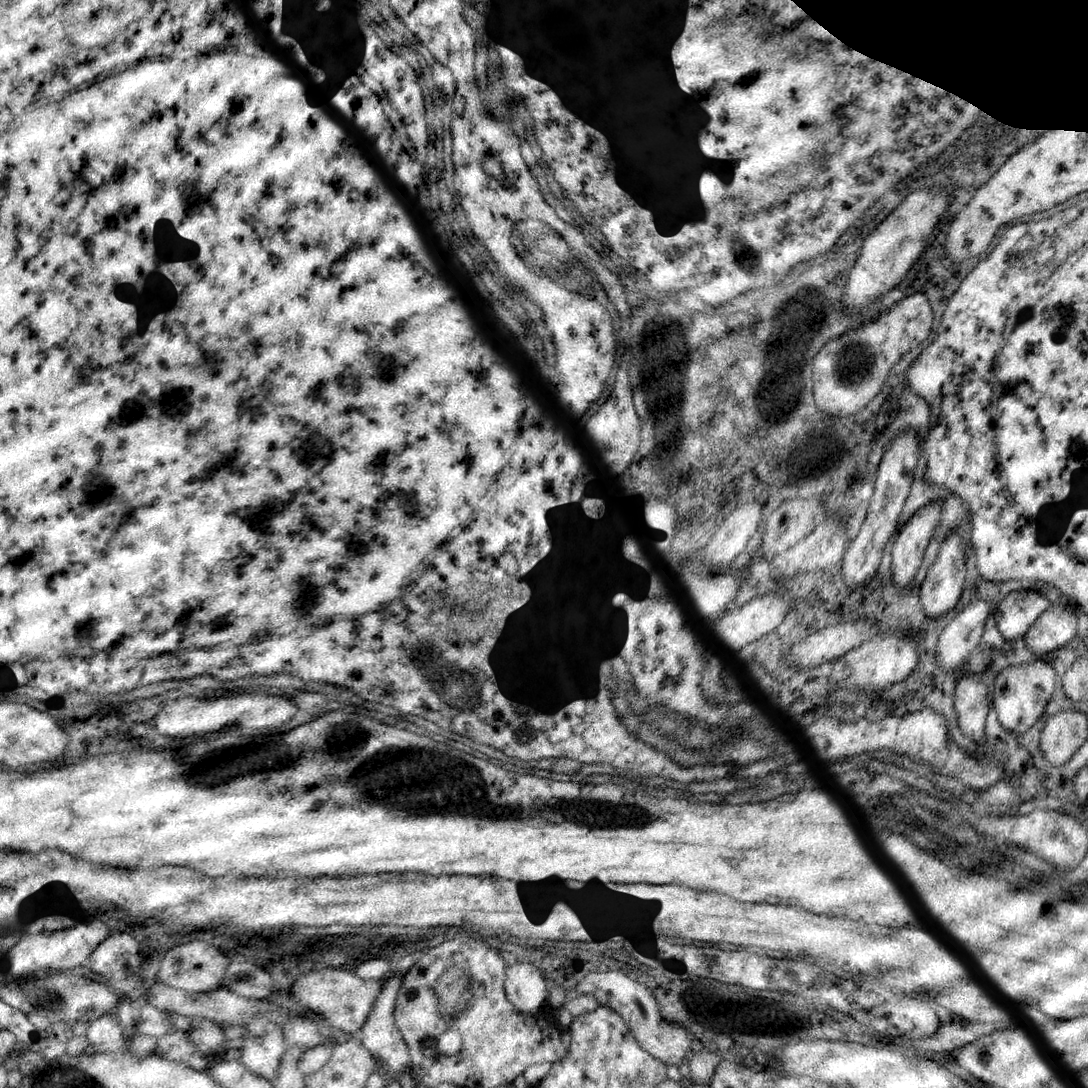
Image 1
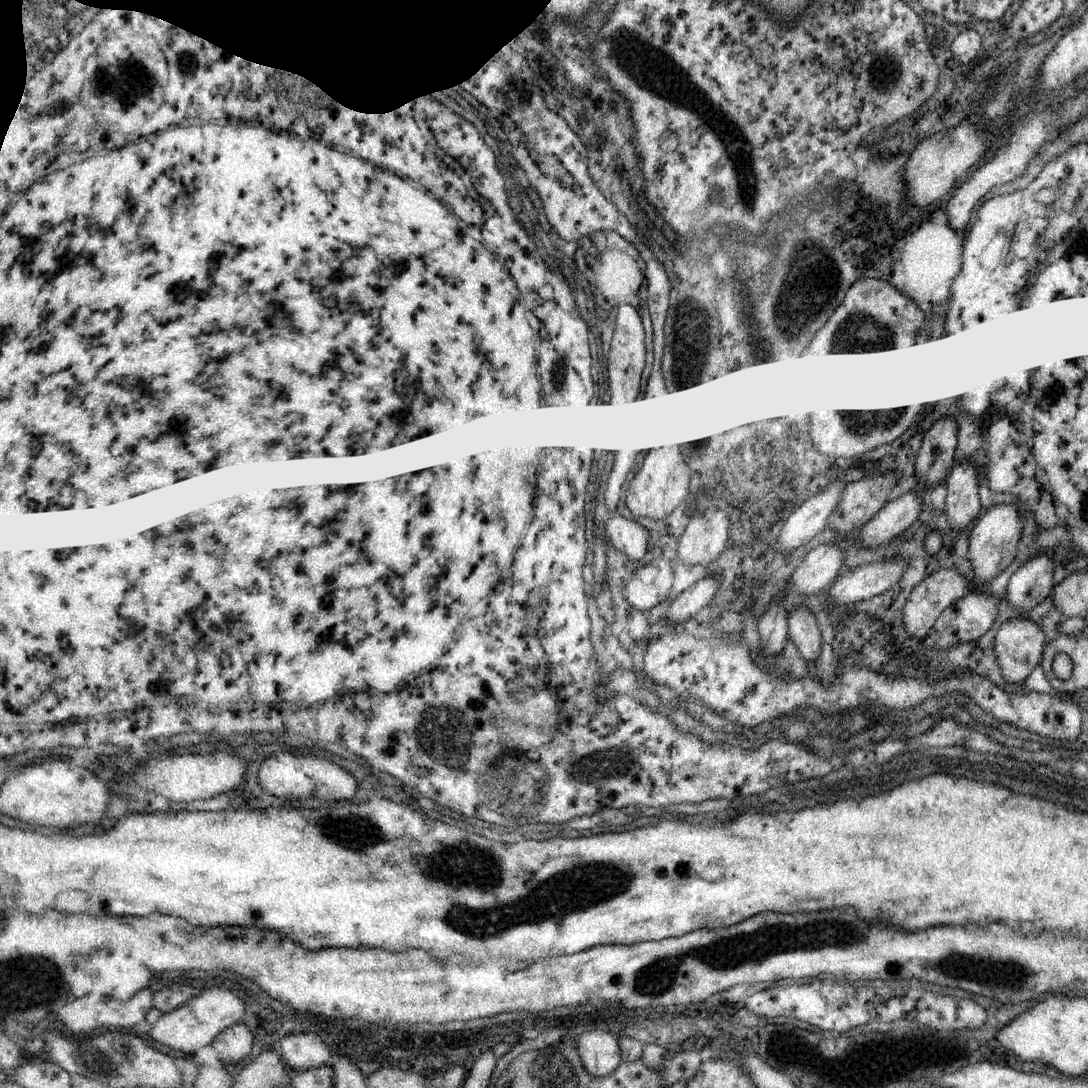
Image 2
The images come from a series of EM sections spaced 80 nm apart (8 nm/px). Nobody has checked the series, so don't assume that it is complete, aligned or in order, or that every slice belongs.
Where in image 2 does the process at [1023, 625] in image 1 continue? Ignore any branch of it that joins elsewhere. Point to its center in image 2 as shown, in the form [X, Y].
[1079, 591]

